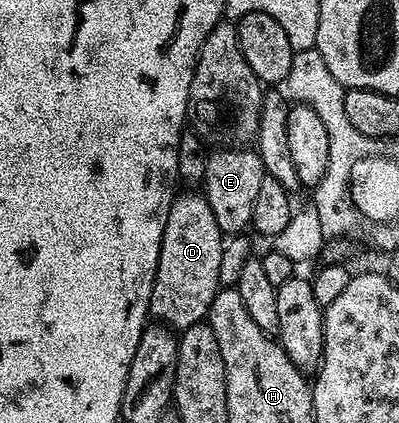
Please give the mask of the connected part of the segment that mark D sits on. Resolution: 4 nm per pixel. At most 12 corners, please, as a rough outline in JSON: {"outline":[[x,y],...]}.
{"outline":[[204,194],[174,195],[149,315],[208,317],[222,287],[221,227]]}

